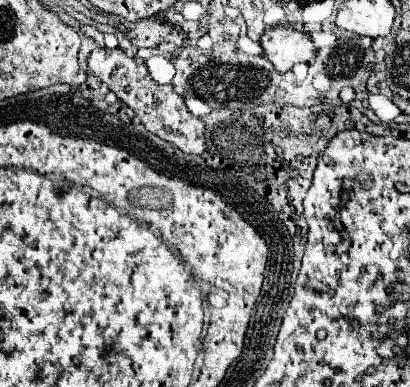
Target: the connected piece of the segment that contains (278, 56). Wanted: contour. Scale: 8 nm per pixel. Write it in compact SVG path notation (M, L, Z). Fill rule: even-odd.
M308 25L302 27L302 31L306 33L286 27L274 27L262 35L260 45L264 49L264 55L278 73L290 71L296 63L308 63L316 55L308 33L320 31L320 25Z

